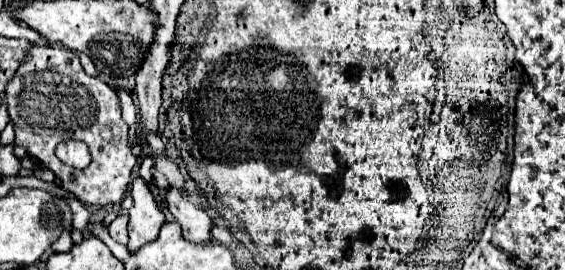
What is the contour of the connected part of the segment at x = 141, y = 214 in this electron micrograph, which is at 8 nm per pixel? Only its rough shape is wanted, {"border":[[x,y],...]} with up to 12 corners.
{"border":[[141,176],[129,194],[129,244],[135,252],[157,238],[165,216]]}

